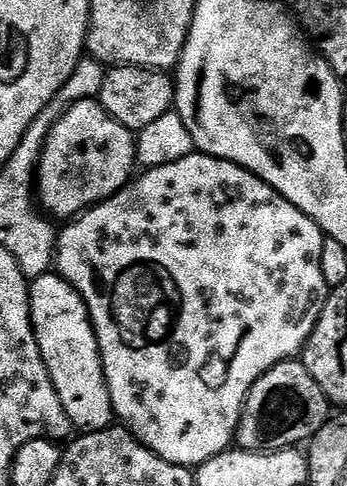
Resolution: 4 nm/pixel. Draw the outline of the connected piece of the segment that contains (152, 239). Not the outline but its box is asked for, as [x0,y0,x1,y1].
[55,151,331,467]

